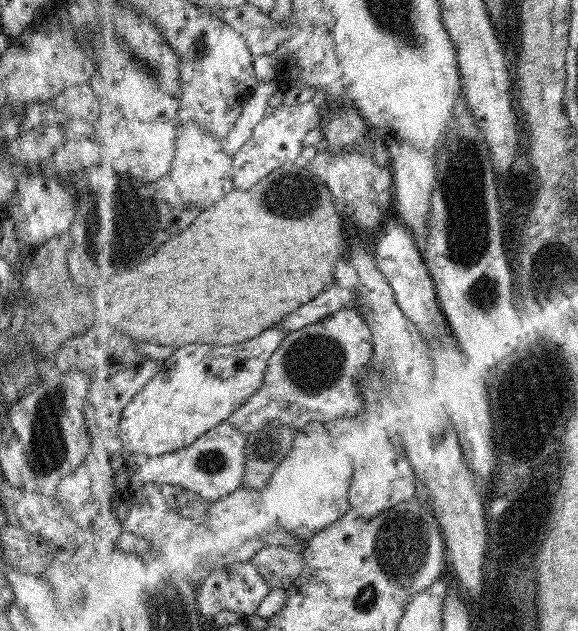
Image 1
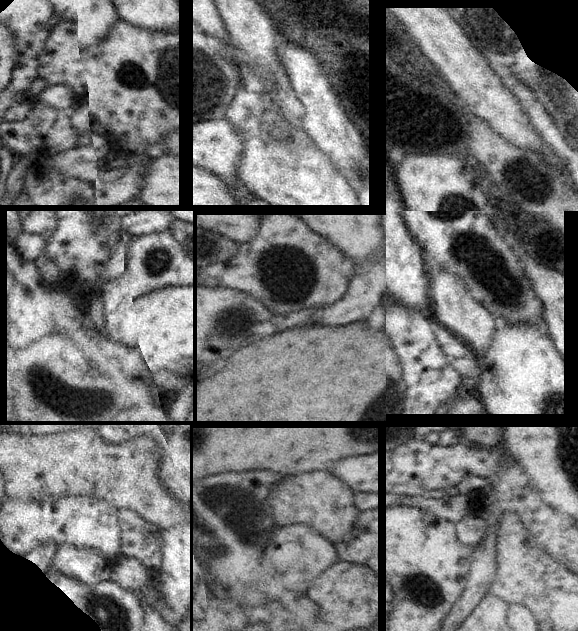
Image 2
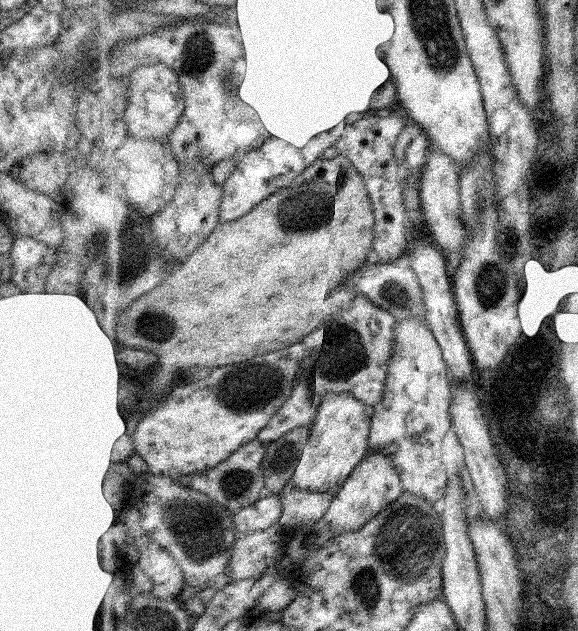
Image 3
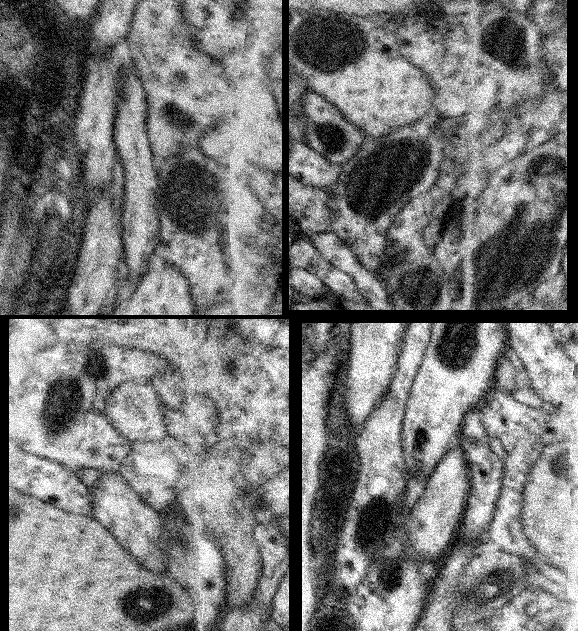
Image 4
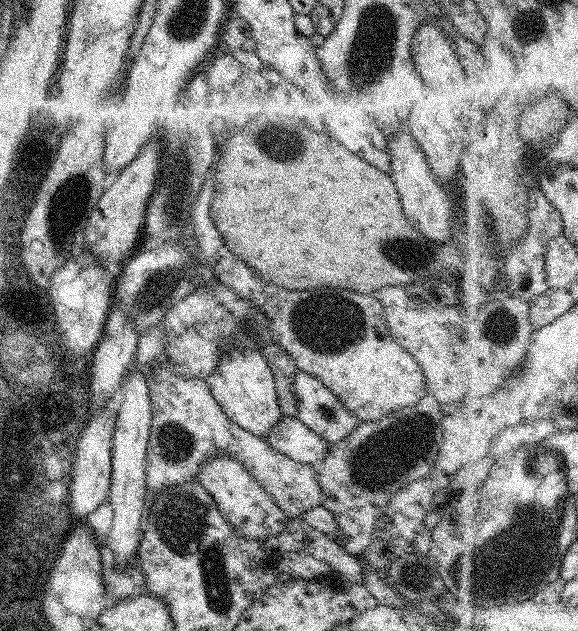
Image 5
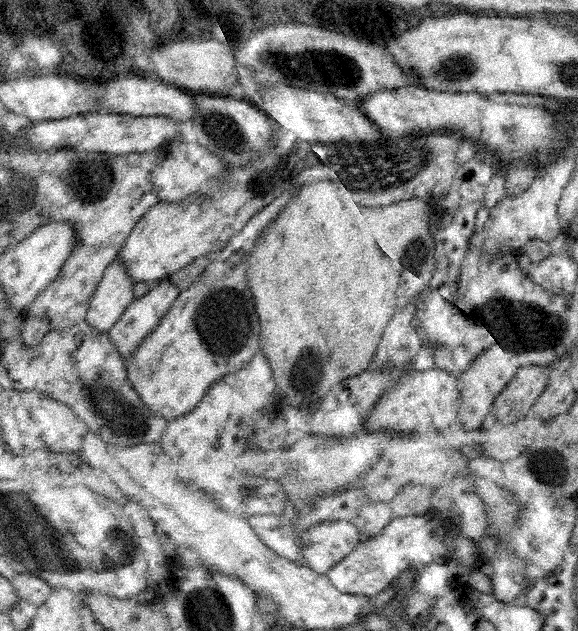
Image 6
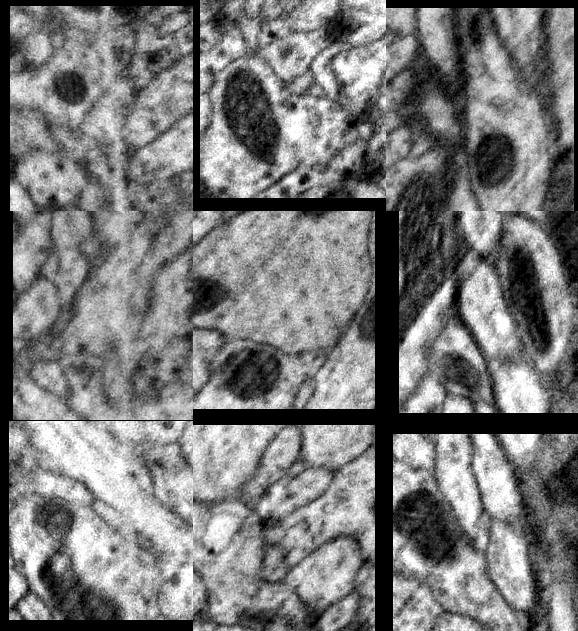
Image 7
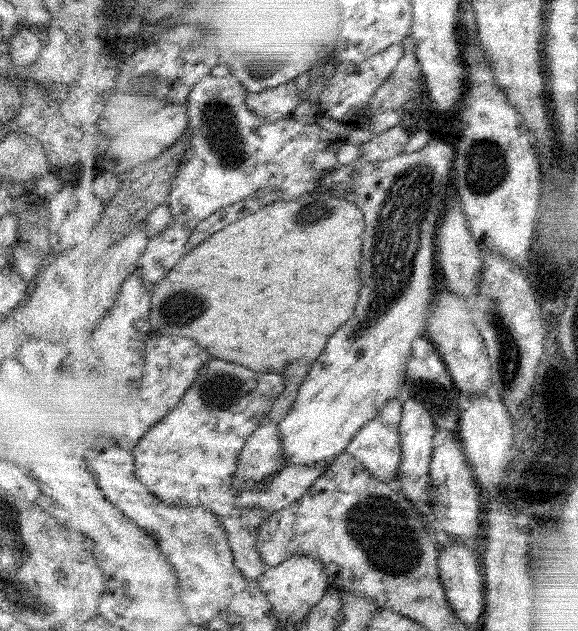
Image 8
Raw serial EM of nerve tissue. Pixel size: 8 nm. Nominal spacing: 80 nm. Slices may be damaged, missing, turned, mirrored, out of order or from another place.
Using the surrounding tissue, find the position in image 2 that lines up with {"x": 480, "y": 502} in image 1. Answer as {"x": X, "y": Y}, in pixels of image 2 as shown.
{"x": 285, "y": 56}

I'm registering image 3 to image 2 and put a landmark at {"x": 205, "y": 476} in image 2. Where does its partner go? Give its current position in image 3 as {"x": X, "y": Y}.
{"x": 137, "y": 295}

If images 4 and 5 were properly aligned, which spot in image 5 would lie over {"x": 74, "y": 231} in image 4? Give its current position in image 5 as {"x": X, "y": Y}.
{"x": 57, "y": 537}

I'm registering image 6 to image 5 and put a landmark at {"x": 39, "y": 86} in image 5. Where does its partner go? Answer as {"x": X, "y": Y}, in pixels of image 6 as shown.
{"x": 451, "y": 0}

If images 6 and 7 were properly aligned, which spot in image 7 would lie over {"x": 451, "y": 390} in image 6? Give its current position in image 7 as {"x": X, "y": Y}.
{"x": 171, "y": 177}

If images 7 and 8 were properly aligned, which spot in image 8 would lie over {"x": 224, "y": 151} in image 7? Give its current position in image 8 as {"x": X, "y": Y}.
{"x": 192, "y": 161}

